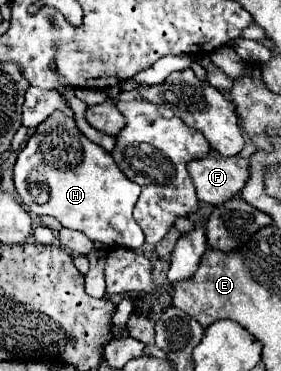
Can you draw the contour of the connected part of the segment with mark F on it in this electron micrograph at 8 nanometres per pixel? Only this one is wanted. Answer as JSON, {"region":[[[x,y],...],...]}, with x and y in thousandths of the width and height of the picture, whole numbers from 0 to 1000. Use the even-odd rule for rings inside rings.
{"region":[[[744,412],[722,429],[673,439],[673,472],[694,493],[708,542],[786,553],[822,531],[843,531],[886,477],[886,429],[858,418],[786,423]]]}

